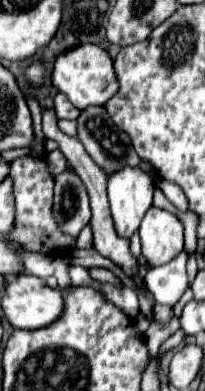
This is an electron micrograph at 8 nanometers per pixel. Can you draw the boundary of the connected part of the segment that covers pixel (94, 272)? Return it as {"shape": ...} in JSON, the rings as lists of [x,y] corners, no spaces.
{"shape":[[[91,267],[88,269],[90,276],[102,283],[119,284],[121,280],[110,270],[102,267]]]}

